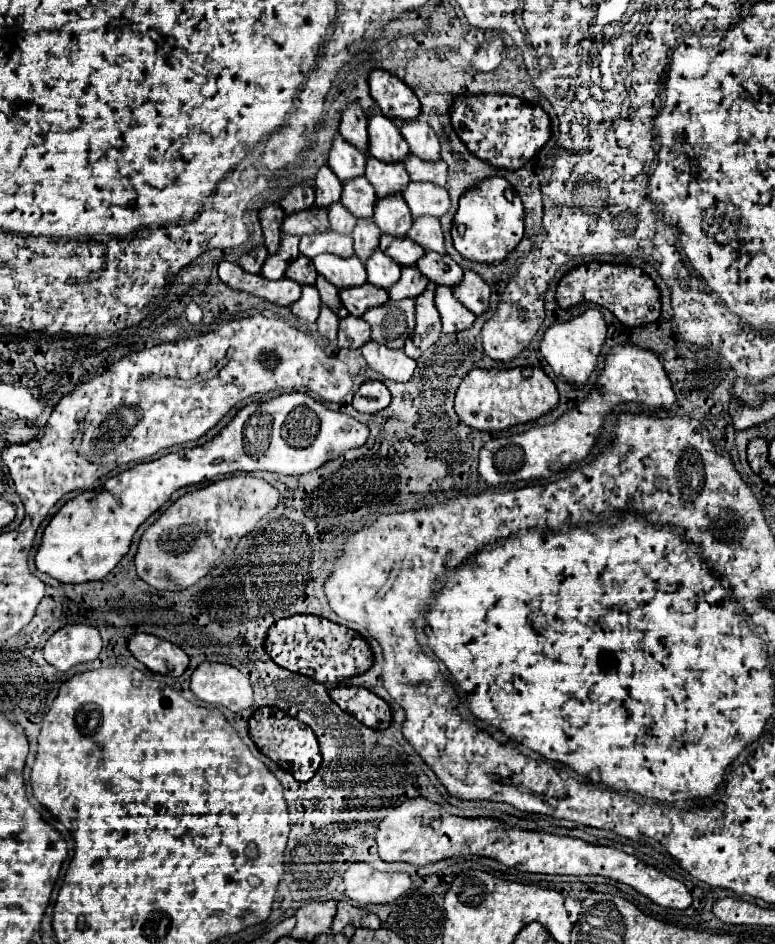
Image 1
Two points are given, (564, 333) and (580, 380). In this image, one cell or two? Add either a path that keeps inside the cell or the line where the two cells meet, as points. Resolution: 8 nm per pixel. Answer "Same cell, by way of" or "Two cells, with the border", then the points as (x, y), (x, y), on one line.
Same cell, by way of (565, 344)

